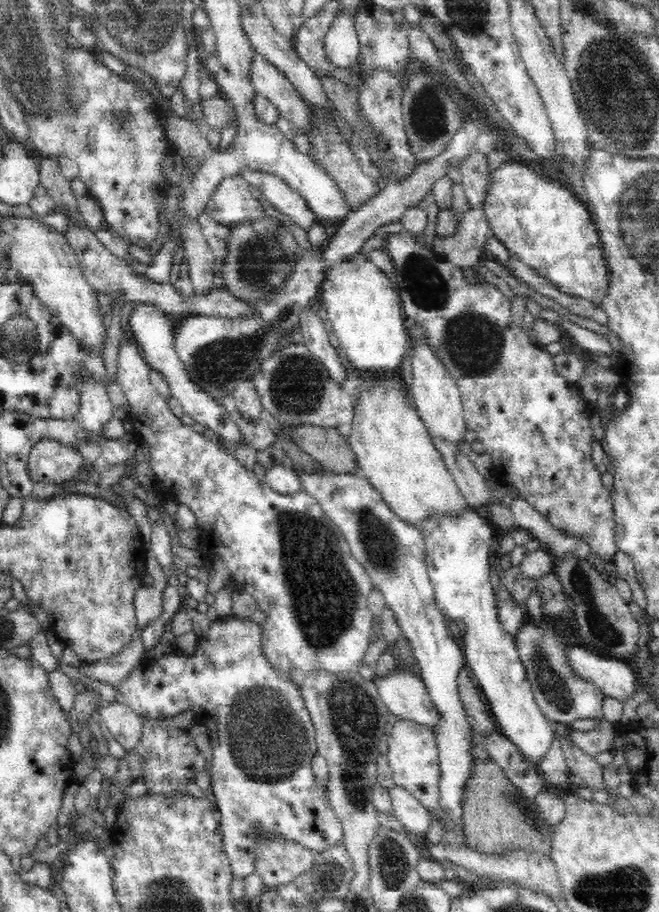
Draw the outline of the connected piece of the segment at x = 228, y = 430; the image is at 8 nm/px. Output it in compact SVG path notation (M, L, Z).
M128 300L130 303L130 312L128 312L128 330L136 353L148 365L150 369L156 371L166 379L171 396L179 401L183 407L183 412L189 415L195 422L199 422L216 433L216 437L224 437L228 442L238 442L241 440L240 426L235 422L226 408L218 402L218 399L210 396L203 388L200 388L196 382L190 378L190 373L180 358L176 348L176 333L174 329L174 316L166 312L166 309L160 307L156 300Z

